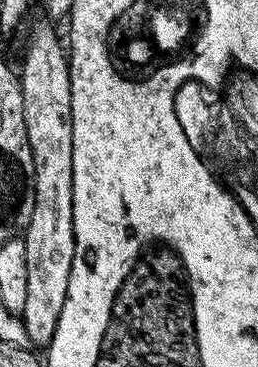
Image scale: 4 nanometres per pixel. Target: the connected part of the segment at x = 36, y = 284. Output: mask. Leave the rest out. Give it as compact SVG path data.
M50 22L38 24L30 32L30 41L26 44L26 58L20 68L20 83L22 85L22 97L24 98L24 126L28 130L28 146L32 150L32 162L34 163L34 209L30 225L24 233L26 241L26 257L28 258L28 298L24 298L24 308L20 317L27 328L27 338L31 345L42 344L48 346L56 334L56 326L60 318L60 310L64 310L64 298L68 294L68 278L72 274L72 258L74 257L74 223L72 222L72 82L70 81L70 61L67 49L58 41L54 33L55 25Z

